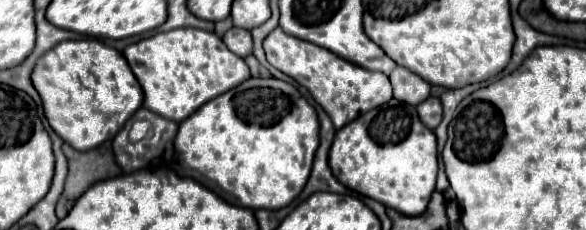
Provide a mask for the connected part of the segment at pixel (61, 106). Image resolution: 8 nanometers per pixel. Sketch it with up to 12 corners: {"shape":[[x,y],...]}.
{"shape":[[62,41],[32,83],[50,127],[90,151],[142,107],[124,55]]}

